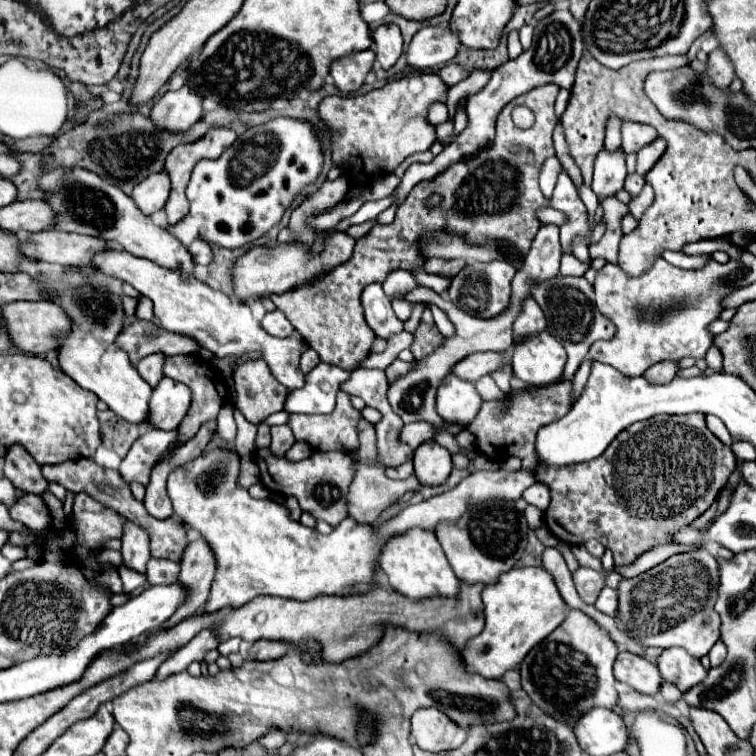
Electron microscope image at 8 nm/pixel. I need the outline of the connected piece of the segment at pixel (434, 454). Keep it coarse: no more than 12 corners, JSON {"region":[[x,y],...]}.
{"region":[[431,442],[415,450],[421,486],[441,486],[451,474],[451,454]]}

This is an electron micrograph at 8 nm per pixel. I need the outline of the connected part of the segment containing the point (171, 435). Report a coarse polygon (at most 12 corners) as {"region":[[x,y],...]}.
{"region":[[149,430],[121,462],[121,476],[147,486],[151,468],[179,436]]}

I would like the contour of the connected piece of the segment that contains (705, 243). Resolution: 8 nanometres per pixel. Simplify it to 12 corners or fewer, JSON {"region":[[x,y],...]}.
{"region":[[699,240],[685,244],[685,254],[711,254],[725,250],[732,259],[739,257],[739,248],[729,240]]}

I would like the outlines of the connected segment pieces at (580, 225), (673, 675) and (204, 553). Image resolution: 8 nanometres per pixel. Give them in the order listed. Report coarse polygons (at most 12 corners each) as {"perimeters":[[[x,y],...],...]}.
{"perimeters":[[[565,170],[551,206],[569,216],[561,226],[561,248],[569,254],[573,238],[589,232],[587,208]],[[683,648],[657,658],[663,680],[679,690],[699,684],[707,670]],[[207,540],[189,542],[179,582],[189,600],[169,624],[205,604],[217,560]]]}

